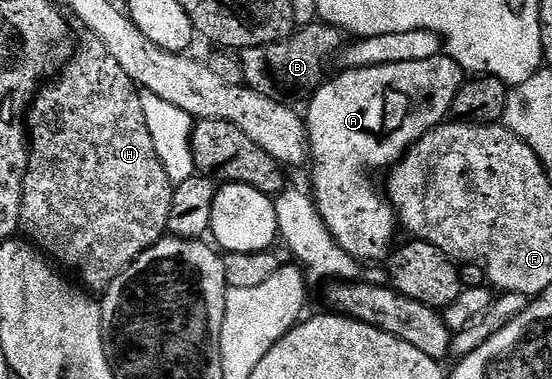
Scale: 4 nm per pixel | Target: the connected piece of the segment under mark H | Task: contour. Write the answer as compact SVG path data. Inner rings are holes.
M88 38L88 41L69 58L68 65L60 72L60 77L52 85L50 84L37 91L26 113L26 128L30 133L30 143L28 145L28 169L24 175L24 185L22 186L20 228L23 235L35 247L39 248L45 257L51 258L61 269L69 268L81 280L79 283L85 289L100 294L110 286L110 282L114 282L114 278L118 278L118 274L122 274L122 270L126 270L126 266L130 266L130 262L137 260L146 250L150 250L150 246L154 246L159 240L164 239L168 232L170 202L174 185L170 182L170 178L158 158L158 150L154 150L154 138L150 138L150 126L146 126L146 114L142 114L140 92L126 74L126 70L122 70L122 66L118 66L114 54L110 54L106 50L102 41Z

